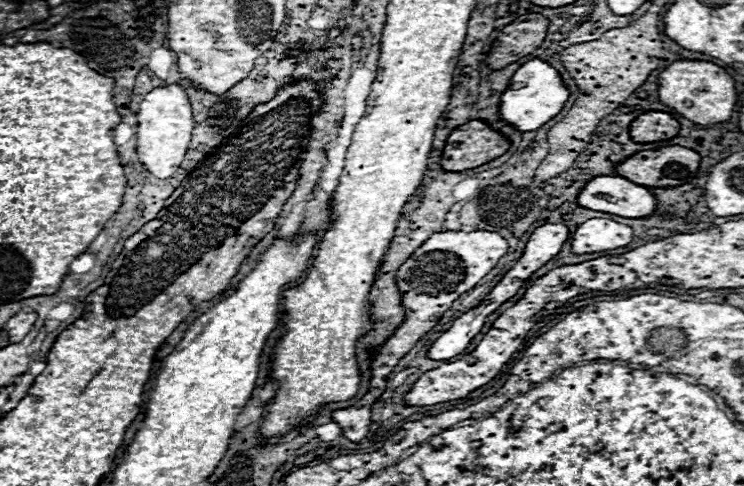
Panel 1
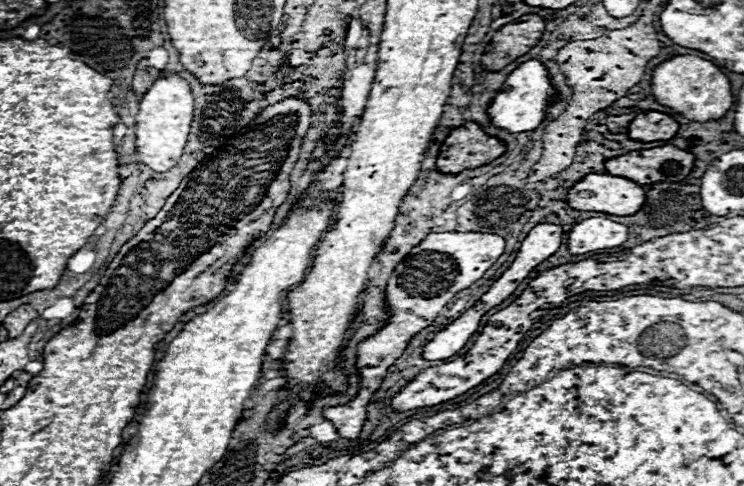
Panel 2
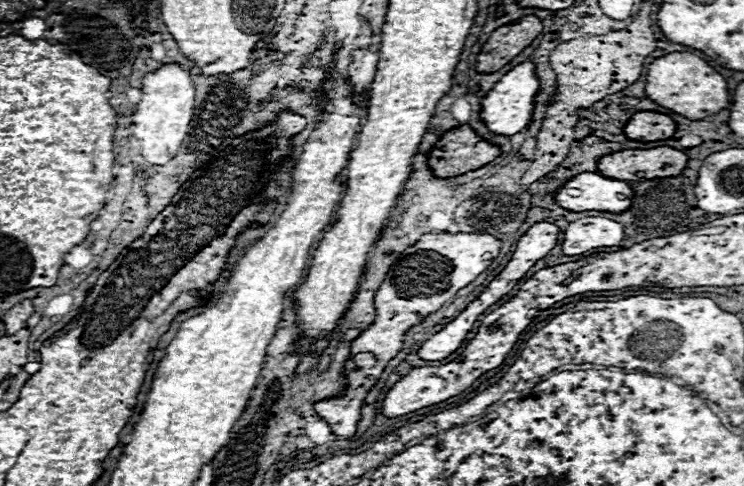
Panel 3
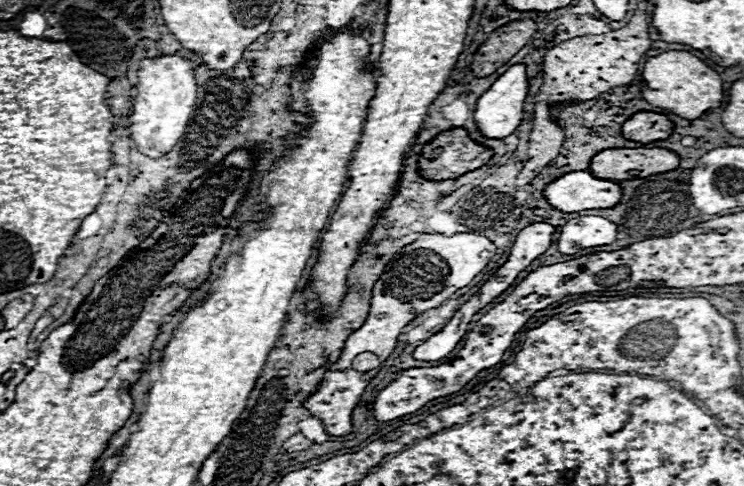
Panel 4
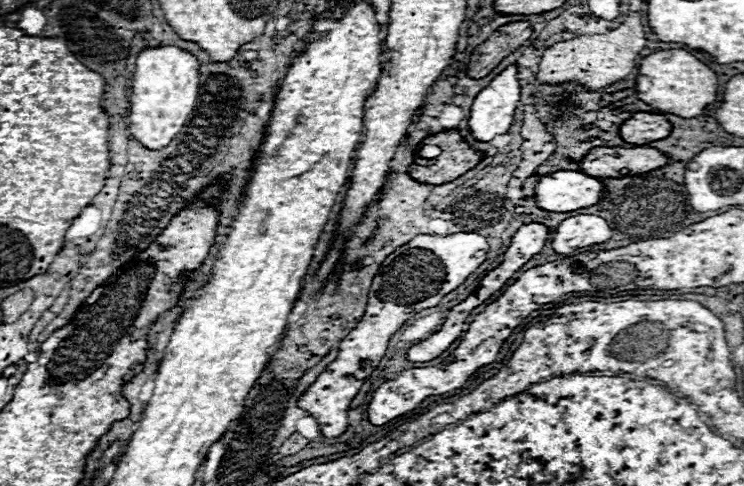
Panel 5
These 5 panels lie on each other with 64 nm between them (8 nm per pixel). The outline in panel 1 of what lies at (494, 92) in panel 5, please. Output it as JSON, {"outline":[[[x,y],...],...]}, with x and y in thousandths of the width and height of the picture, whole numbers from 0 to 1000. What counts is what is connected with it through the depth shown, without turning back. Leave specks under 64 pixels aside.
{"outline":[[[718,119],[718,123],[704,128],[685,160],[683,181],[672,198],[669,239],[675,251],[691,259],[694,267],[712,272],[712,267],[723,267],[742,239],[747,239],[755,226],[761,206],[763,206],[763,185],[758,181],[750,148],[737,128]]]}

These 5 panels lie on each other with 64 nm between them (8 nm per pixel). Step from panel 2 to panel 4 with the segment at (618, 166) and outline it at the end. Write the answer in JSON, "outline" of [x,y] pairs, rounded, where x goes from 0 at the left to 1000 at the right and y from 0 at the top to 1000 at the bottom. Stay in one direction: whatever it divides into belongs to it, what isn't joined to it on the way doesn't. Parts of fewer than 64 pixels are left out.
{"outline":[[[820,305],[798,317],[790,350],[804,366],[847,370],[906,350],[911,333],[911,317],[892,305]]]}

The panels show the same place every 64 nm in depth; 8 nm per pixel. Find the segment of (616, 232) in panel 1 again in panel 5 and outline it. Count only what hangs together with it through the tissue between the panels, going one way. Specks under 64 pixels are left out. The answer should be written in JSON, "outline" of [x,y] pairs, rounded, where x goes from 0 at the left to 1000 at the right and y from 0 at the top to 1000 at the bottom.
{"outline":[[[777,440],[755,453],[742,486],[742,510],[747,523],[766,523],[774,510],[793,502],[809,502],[820,494],[823,473],[817,457],[798,440]]]}

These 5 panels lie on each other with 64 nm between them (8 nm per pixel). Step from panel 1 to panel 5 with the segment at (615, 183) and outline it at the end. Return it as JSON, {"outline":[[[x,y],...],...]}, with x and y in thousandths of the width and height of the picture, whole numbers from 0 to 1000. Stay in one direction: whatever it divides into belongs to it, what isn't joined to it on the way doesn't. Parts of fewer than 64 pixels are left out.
{"outline":[[[750,350],[726,362],[718,387],[720,424],[739,436],[769,436],[806,416],[812,383],[798,362],[774,350]]]}

